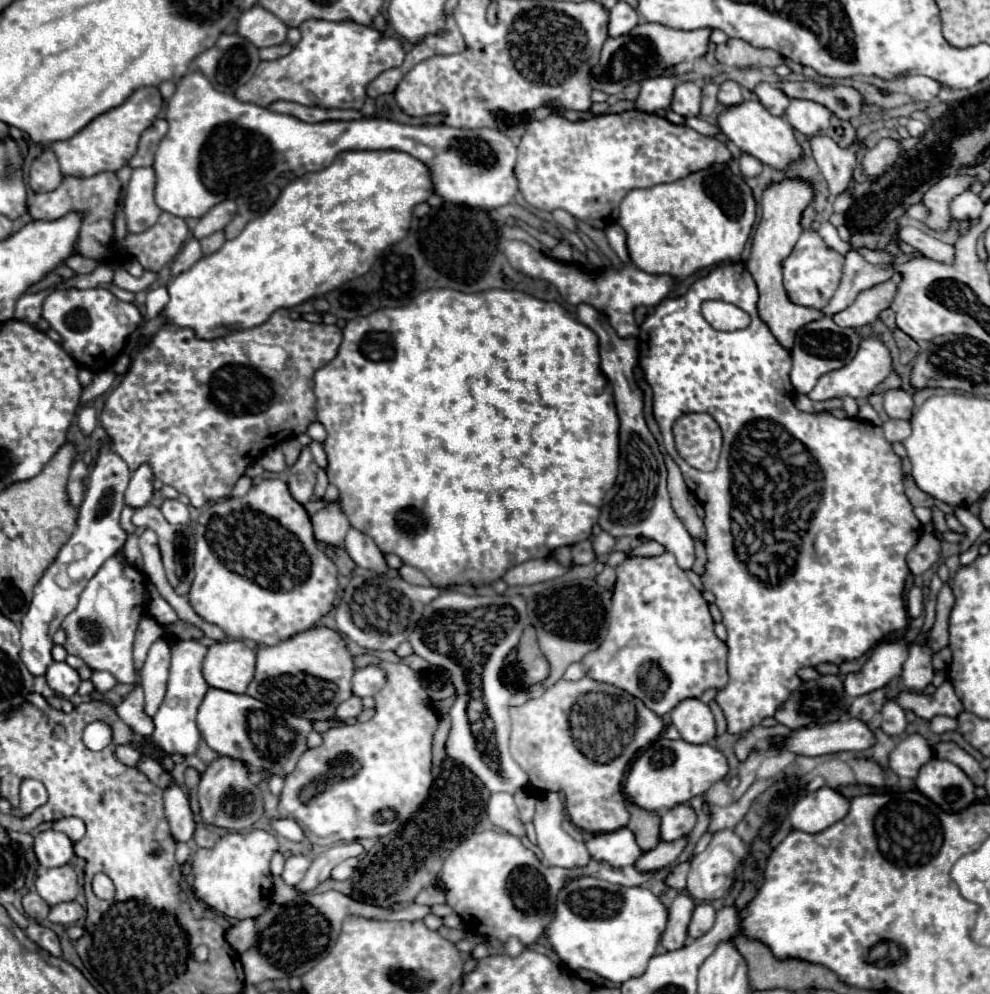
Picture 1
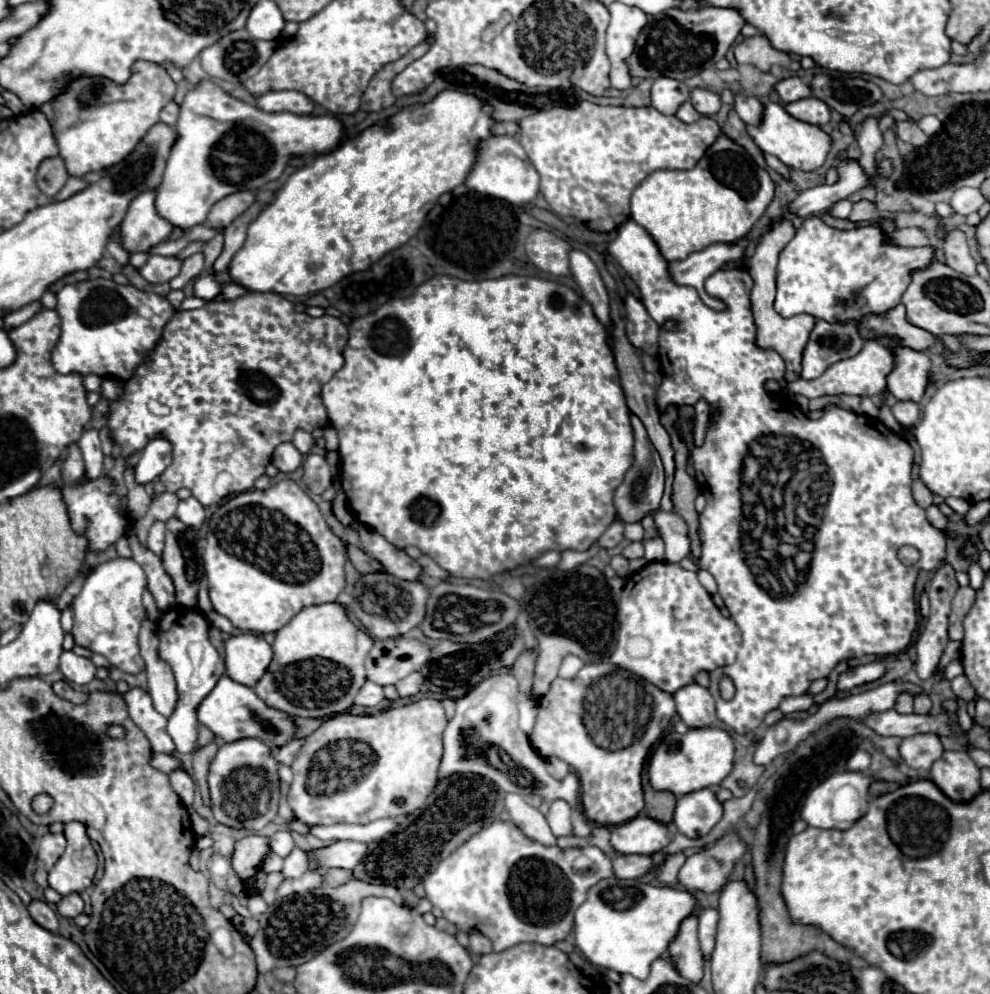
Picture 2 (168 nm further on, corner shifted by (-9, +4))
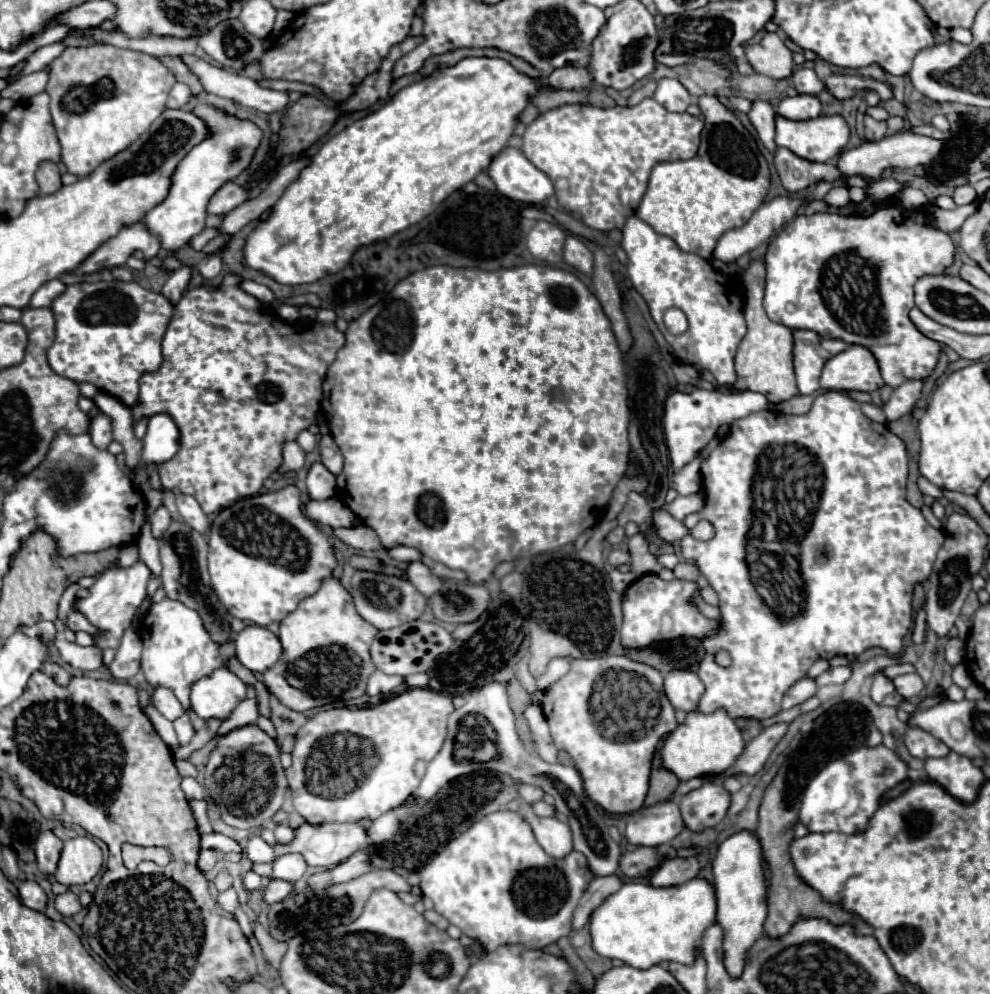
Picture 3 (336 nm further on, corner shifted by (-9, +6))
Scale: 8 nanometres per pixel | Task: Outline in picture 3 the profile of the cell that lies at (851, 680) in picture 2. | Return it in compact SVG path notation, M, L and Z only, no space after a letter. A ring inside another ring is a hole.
M829 667L825 673L821 673L815 683L817 685L843 685L851 675L849 667Z

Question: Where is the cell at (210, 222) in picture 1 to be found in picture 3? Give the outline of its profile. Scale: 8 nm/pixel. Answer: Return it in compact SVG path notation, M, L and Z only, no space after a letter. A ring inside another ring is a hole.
M229 181L225 183L209 201L207 205L207 213L211 215L221 215L221 213L229 213L233 211L235 207L239 207L241 203L245 203L249 199L249 193L247 189L239 187L237 183Z

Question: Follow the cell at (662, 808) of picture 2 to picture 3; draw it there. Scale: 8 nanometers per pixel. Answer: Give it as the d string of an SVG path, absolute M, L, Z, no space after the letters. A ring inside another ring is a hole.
M659 755L655 757L655 765L653 765L653 773L651 773L651 781L649 781L649 793L645 799L645 805L655 805L659 801L665 801L679 785L677 775L673 775L669 769L665 769L661 765Z

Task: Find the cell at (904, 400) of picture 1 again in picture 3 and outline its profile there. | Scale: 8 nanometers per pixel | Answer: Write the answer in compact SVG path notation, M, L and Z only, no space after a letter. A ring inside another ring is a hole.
M901 203L897 205L889 205L889 207L881 207L875 213L867 215L867 217L855 217L855 215L839 215L839 213L815 213L815 215L797 215L795 221L787 223L767 245L767 251L763 255L763 263L765 263L765 297L763 297L763 307L765 313L771 321L781 323L789 329L807 329L807 331L817 331L817 335L827 337L827 339L841 339L845 343L857 343L867 347L873 357L877 359L881 377L887 385L891 387L899 387L901 383L909 381L909 379L925 379L929 377L929 373L935 369L939 353L941 353L941 345L925 335L921 335L921 331L917 331L917 327L913 327L913 321L909 319L909 311L915 307L913 301L913 285L917 279L925 277L925 275L941 275L947 267L953 265L953 257L955 257L955 245L951 241L951 237L943 231L939 231L937 227L931 225L929 217L921 211L915 209L907 209Z

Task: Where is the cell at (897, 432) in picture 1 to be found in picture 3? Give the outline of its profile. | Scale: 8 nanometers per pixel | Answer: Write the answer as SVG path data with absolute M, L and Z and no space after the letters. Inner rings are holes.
M909 379L909 383L903 383L901 387L897 387L893 391L891 399L883 405L887 421L896 420L905 413L911 413L913 405L921 397L921 389L923 389L921 379Z

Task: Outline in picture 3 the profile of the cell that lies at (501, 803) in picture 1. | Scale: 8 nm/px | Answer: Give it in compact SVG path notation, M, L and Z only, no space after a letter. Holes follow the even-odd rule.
M525 807L523 817L531 825L537 843L545 849L553 859L563 859L573 851L573 843L569 839L569 825L555 817L537 817L529 807Z

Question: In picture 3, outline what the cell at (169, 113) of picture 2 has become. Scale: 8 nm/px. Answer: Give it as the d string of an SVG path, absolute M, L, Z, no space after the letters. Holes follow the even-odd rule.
M175 83L171 93L169 93L169 101L167 107L169 109L185 109L191 101L191 89L185 83Z

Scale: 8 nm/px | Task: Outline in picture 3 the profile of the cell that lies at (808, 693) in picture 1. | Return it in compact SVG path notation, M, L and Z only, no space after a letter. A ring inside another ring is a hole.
M803 677L799 679L783 697L783 709L791 709L795 705L801 705L805 703L809 697L813 697L817 693L817 685L813 679L809 677Z

